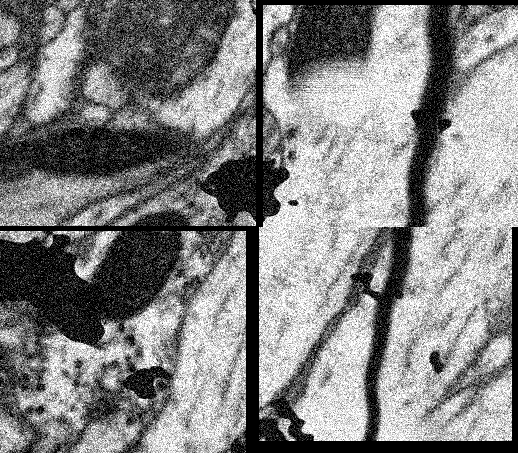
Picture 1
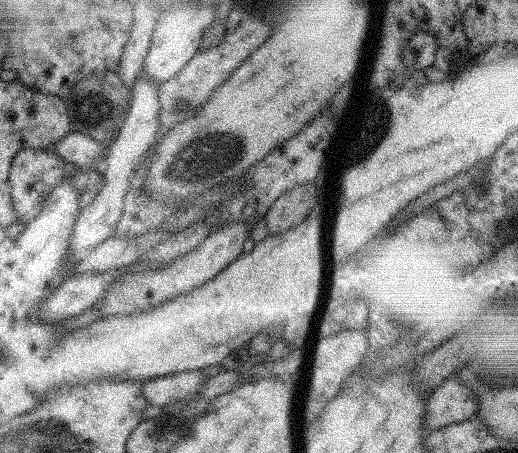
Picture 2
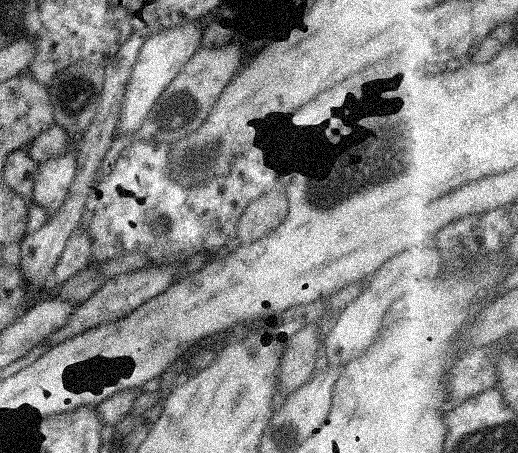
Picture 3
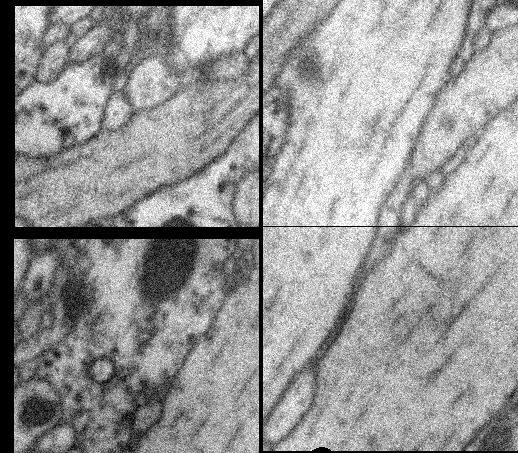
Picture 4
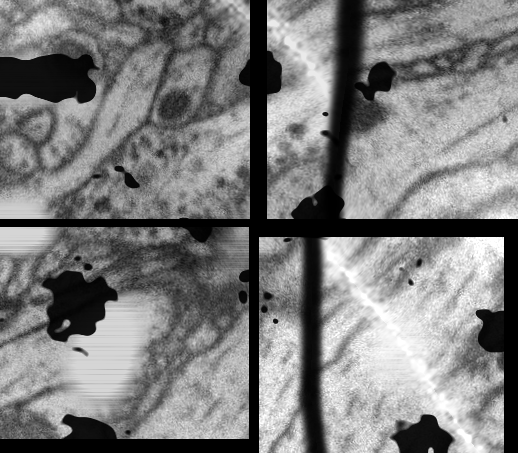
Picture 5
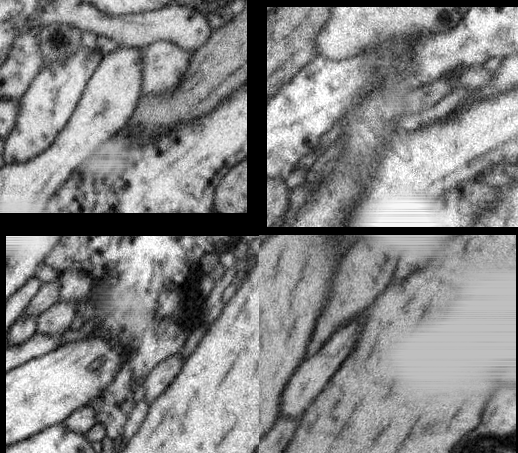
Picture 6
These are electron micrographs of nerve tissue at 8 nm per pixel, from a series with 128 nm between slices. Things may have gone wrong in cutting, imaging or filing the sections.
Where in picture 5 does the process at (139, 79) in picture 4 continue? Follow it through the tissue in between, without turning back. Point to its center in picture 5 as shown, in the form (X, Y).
(182, 90)

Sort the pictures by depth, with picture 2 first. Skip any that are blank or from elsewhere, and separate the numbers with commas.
2, 3, 5, 6, 4, 1

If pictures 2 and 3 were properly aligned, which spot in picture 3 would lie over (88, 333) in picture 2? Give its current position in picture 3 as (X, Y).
(85, 345)

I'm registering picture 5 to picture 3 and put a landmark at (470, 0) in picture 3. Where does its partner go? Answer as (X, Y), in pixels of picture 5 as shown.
(451, 7)

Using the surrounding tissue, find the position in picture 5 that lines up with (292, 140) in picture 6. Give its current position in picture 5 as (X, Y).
(315, 120)

